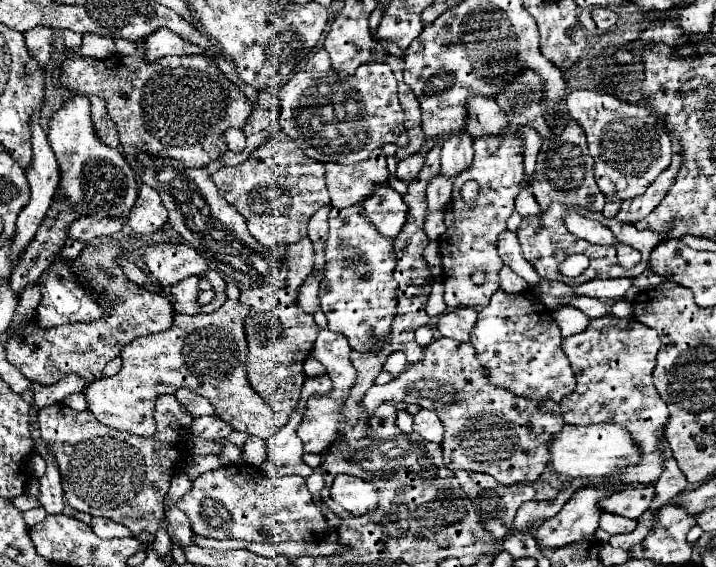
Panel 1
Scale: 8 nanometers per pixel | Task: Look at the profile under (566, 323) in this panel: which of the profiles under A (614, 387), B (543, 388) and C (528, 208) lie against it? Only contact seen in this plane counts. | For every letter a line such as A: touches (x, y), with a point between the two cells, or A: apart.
A: touches (579, 332)
B: touches (557, 324)
C: apart

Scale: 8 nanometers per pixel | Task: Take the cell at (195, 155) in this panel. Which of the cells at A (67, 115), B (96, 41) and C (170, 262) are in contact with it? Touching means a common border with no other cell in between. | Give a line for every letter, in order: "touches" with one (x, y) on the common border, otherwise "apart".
A: touches (129, 165)
B: touches (91, 57)
C: apart

